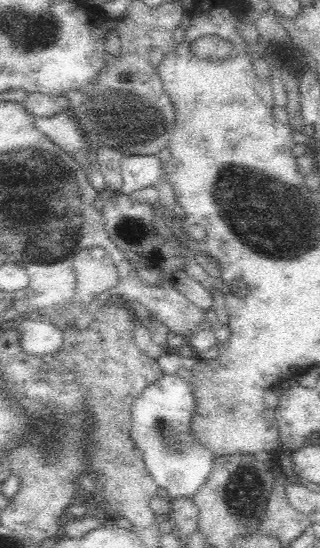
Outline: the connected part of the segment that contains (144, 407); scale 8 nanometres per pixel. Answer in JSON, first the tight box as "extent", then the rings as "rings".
{"extent":[130,374,219,499],"rings":[[[164,374],[155,384],[150,384],[145,388],[145,392],[141,392],[139,400],[133,402],[131,408],[131,428],[130,435],[137,448],[142,452],[145,458],[145,468],[157,486],[161,486],[167,490],[167,496],[170,499],[178,496],[192,497],[198,488],[206,481],[209,472],[213,468],[215,457],[219,454],[213,454],[206,446],[203,448],[199,444],[198,438],[191,434],[190,422],[195,410],[194,394],[190,385],[189,378],[181,378],[177,374]]]}

